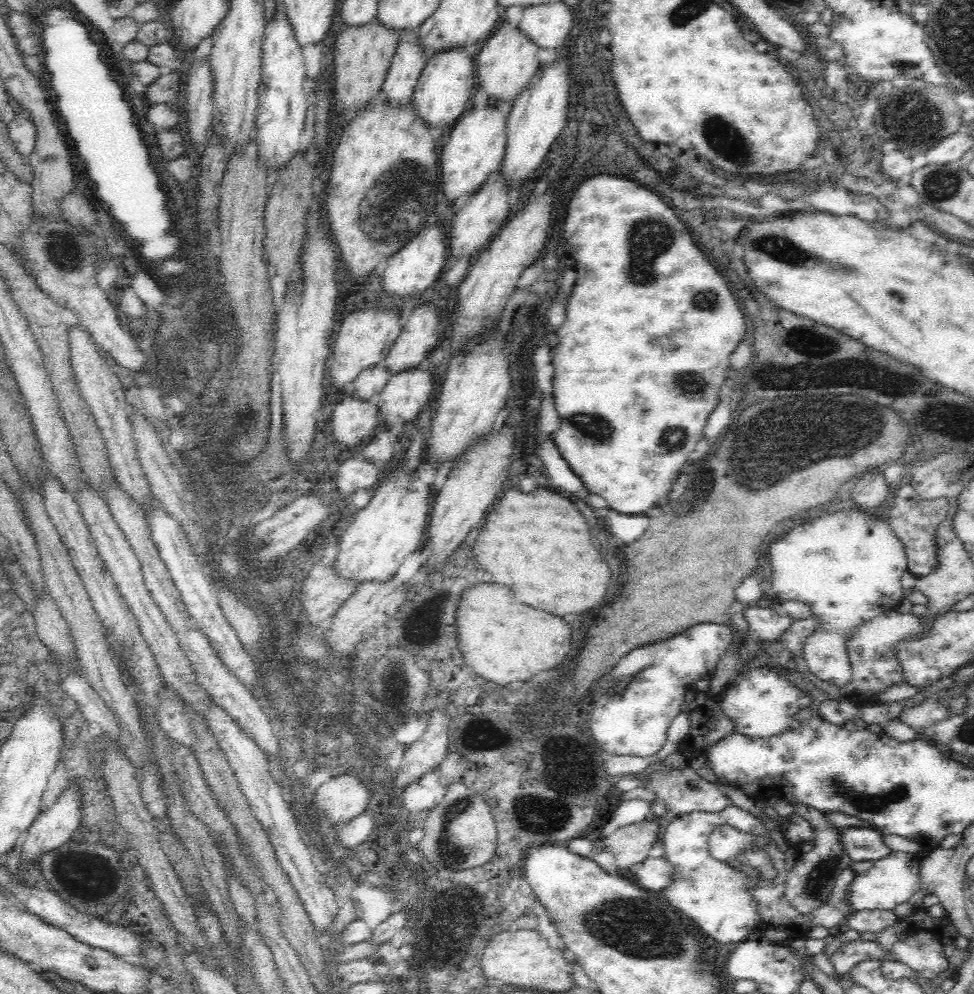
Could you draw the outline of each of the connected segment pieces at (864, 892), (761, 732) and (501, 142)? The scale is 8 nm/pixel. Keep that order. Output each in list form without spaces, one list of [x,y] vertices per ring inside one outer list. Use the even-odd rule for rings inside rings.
[[[891,850],[884,858],[875,861],[868,872],[857,874],[848,892],[848,903],[854,913],[862,910],[893,910],[896,905],[909,900],[912,894],[920,891],[920,859],[921,855]]]
[[[760,666],[748,669],[738,674],[734,680],[731,680],[720,697],[721,711],[730,719],[733,724],[733,732],[752,738],[770,738],[778,736],[782,732],[792,732],[792,728],[798,728],[798,719],[796,716],[804,711],[810,711],[816,702],[799,690],[791,683],[790,678],[782,677],[767,666]]]
[[[488,101],[483,110],[469,107],[456,122],[449,142],[443,146],[439,159],[439,182],[448,206],[454,206],[464,196],[471,198],[474,192],[484,188],[484,184],[501,169],[504,149],[507,146],[505,133],[507,114],[507,109],[493,106]]]

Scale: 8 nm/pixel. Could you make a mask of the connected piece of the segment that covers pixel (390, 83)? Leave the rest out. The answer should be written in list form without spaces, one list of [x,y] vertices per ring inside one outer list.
[[[404,30],[401,33],[407,34],[409,43],[399,41],[390,70],[381,86],[381,94],[388,104],[406,108],[413,100],[416,85],[425,66],[417,42],[417,30]]]

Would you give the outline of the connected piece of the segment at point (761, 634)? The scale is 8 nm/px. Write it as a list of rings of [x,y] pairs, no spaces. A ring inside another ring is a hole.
[[[743,604],[739,607],[748,622],[747,628],[762,642],[775,642],[792,623],[791,618],[781,613],[778,607],[764,604]]]

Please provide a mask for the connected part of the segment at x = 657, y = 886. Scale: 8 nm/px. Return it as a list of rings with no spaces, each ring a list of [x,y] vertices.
[[[646,857],[640,869],[634,871],[638,887],[650,893],[659,894],[672,882],[672,869],[662,858]]]

